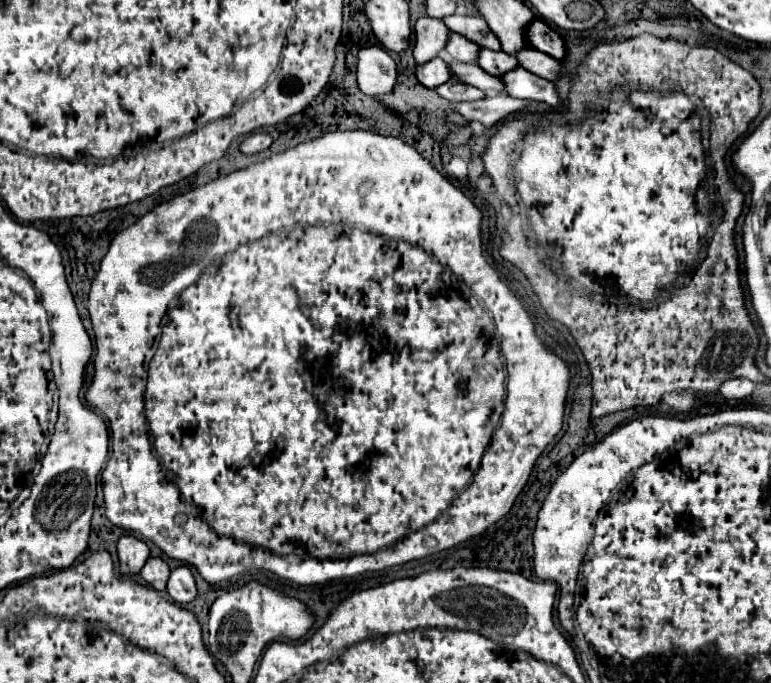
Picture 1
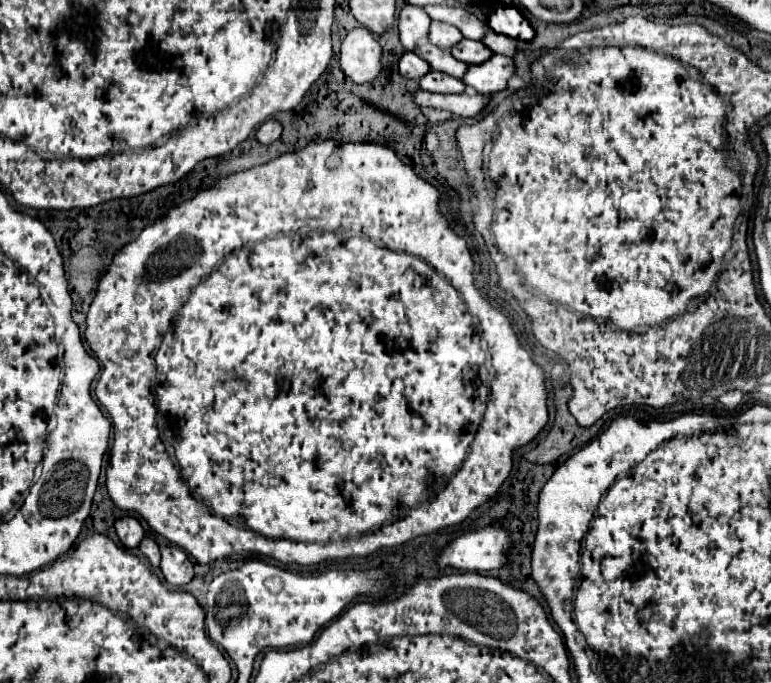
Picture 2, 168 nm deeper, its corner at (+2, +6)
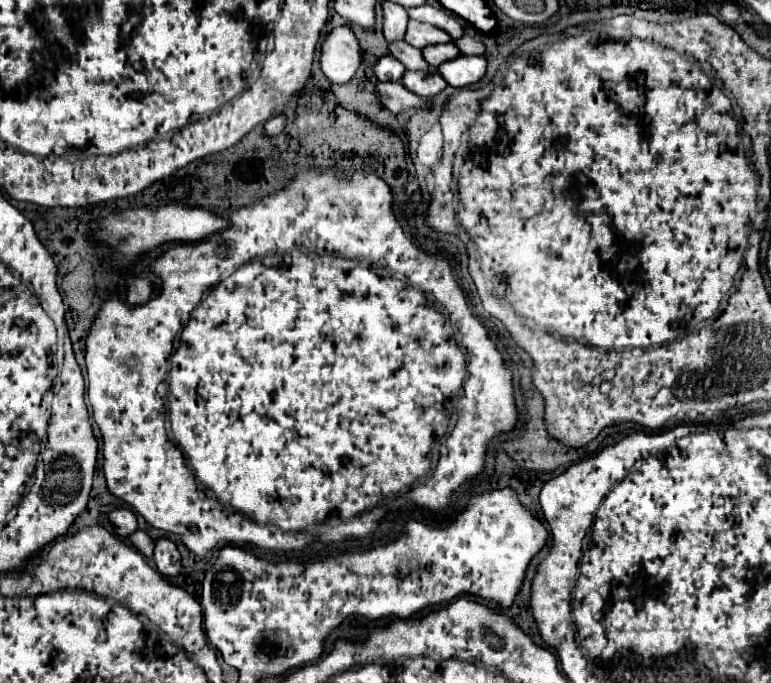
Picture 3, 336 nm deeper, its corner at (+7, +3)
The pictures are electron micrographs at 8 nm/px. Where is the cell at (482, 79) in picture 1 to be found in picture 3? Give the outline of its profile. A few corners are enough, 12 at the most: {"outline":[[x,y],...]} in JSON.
{"outline":[[406,41],[390,43],[390,55],[404,63],[408,71],[438,73],[426,65],[422,51]]}

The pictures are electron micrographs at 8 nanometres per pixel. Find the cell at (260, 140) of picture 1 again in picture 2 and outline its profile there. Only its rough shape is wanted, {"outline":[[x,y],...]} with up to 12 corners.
{"outline":[[267,120],[257,130],[261,144],[273,144],[281,136],[283,126]]}

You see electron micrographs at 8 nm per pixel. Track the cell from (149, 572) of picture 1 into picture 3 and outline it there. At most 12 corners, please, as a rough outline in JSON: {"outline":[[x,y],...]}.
{"outline":[[136,531],[130,543],[148,559],[154,553],[154,541]]}

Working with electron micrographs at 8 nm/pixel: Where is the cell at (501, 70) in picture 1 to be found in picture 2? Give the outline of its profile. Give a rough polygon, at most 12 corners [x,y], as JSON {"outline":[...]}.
{"outline":[[465,40],[451,46],[453,58],[481,64],[491,52],[481,42]]}

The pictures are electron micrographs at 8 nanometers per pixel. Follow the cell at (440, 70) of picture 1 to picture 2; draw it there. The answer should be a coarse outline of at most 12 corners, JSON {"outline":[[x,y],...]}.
{"outline":[[415,52],[399,58],[399,74],[419,80],[431,68]]}

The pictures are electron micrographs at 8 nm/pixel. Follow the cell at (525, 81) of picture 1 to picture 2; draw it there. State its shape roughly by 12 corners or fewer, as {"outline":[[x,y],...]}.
{"outline":[[493,54],[461,78],[479,94],[507,88],[513,58]]}

